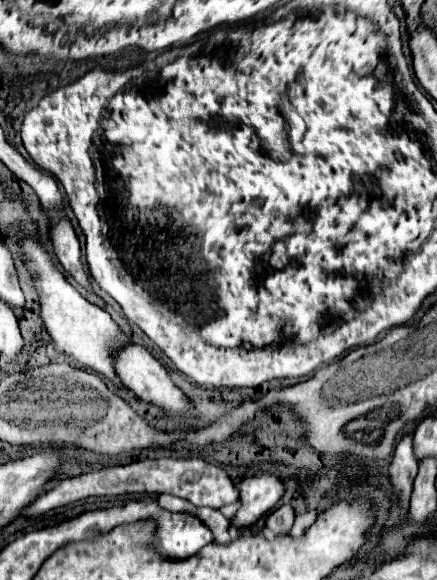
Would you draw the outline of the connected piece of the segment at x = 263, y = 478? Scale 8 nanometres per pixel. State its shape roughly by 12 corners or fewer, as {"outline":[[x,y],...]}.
{"outline":[[274,472],[238,484],[232,526],[252,526],[284,494]]}

